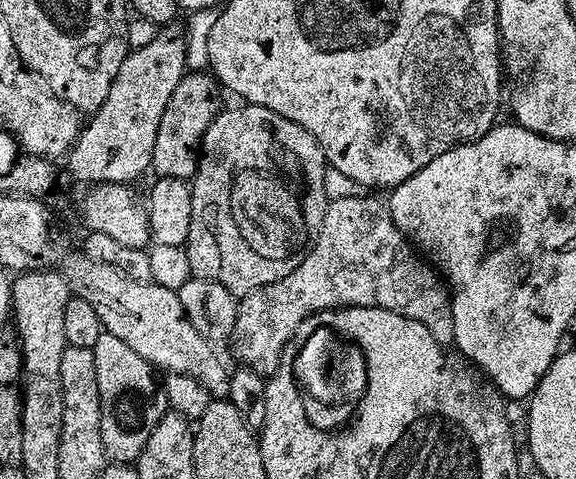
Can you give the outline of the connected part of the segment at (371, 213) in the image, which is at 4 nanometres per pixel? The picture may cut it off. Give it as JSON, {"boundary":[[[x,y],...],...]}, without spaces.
{"boundary":[[[361,195],[365,196],[330,199],[319,238],[307,258],[303,258],[287,278],[279,278],[279,282],[271,282],[240,297],[231,337],[238,365],[272,374],[299,322],[329,308],[386,308],[415,318],[415,322],[423,322],[423,326],[431,330],[435,342],[446,346],[453,344],[453,301],[446,281],[397,229],[388,207],[373,197],[376,195]]]}

